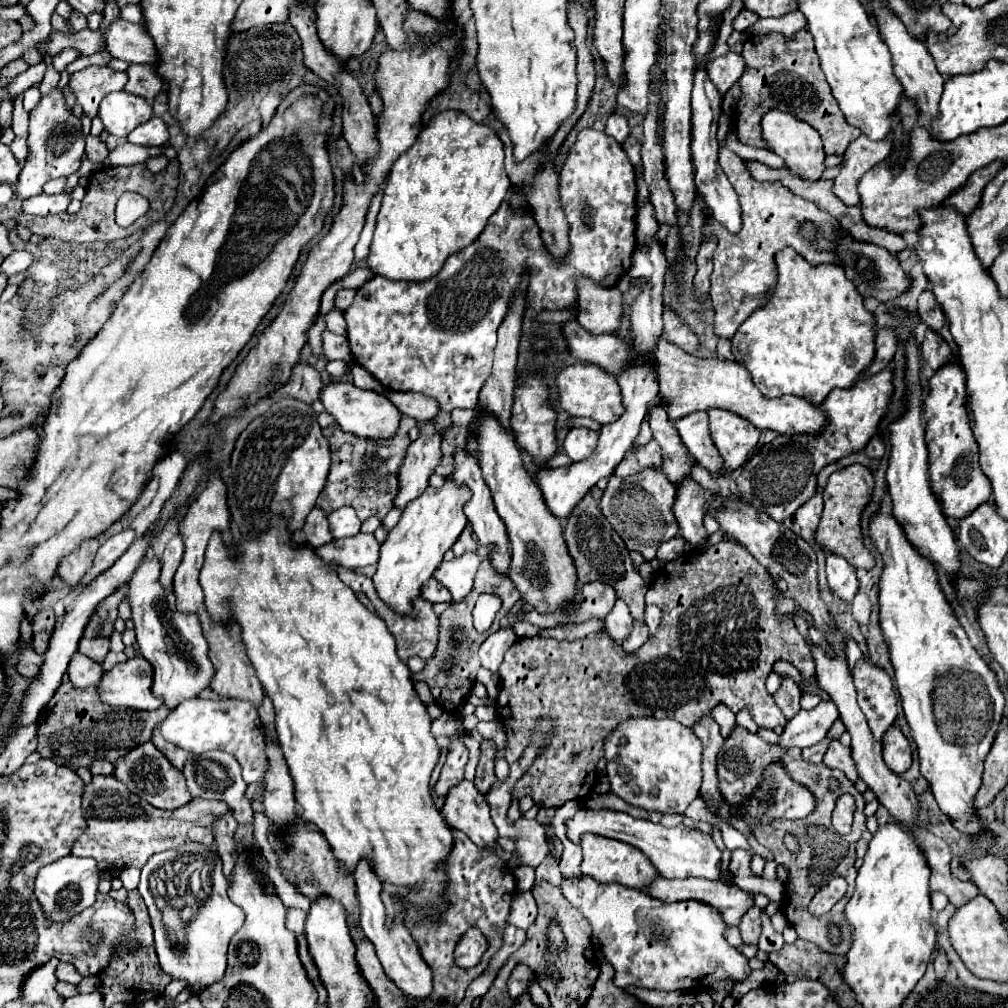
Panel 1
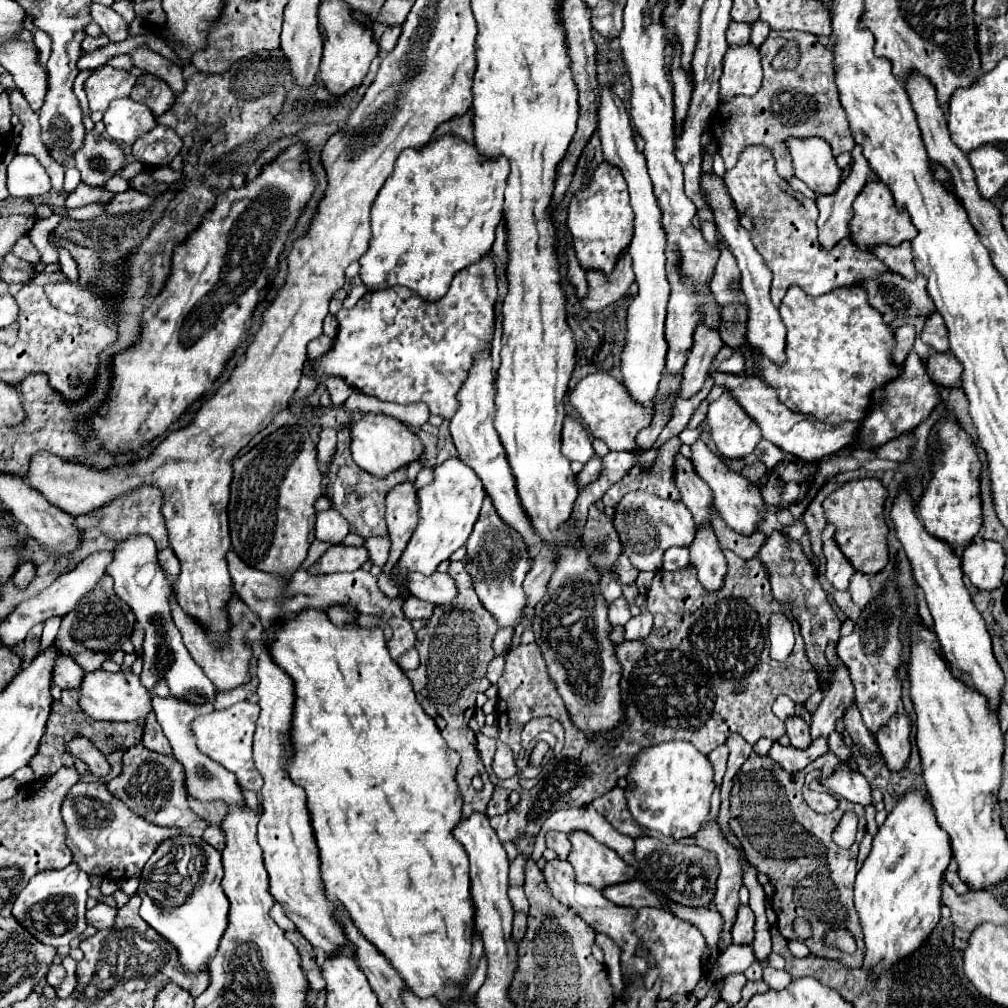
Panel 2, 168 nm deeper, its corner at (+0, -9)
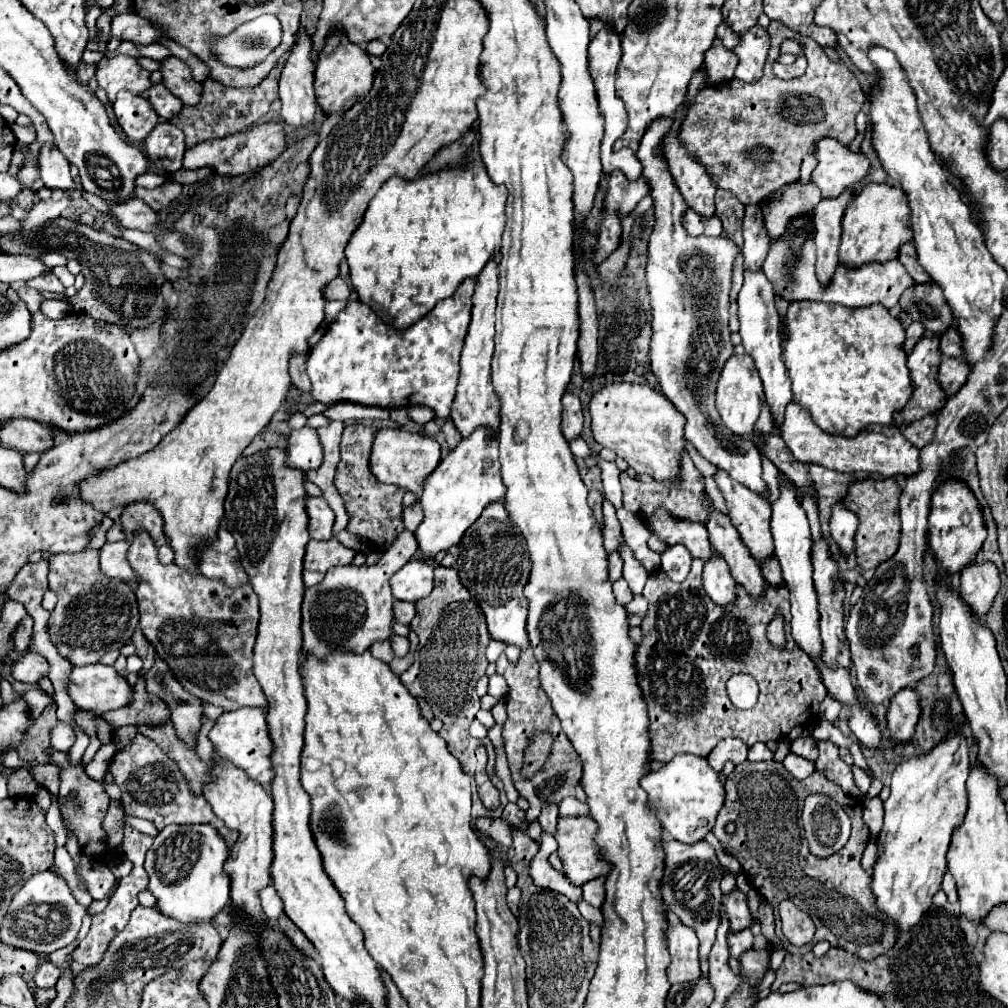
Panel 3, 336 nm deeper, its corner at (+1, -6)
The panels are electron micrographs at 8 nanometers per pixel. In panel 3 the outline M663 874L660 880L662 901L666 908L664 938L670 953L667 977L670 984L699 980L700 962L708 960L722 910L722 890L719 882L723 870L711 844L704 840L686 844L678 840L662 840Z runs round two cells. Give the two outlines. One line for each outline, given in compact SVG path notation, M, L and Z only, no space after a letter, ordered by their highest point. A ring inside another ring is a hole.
M662 840L664 852L663 874L660 880L662 901L666 910L679 917L683 925L695 930L699 940L699 961L708 960L713 943L716 939L716 930L719 927L720 910L722 910L722 890L719 882L723 878L723 870L717 854L711 844L704 840L686 844L678 840Z
M666 910L664 938L670 953L667 977L670 984L695 982L699 980L699 940L695 930L679 921L674 913Z

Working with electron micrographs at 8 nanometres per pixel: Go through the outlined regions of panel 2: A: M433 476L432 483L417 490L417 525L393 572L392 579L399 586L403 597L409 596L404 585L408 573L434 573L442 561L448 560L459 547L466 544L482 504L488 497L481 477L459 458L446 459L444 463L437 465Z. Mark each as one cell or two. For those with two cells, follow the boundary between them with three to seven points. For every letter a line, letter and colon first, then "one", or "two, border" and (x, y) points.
A: one

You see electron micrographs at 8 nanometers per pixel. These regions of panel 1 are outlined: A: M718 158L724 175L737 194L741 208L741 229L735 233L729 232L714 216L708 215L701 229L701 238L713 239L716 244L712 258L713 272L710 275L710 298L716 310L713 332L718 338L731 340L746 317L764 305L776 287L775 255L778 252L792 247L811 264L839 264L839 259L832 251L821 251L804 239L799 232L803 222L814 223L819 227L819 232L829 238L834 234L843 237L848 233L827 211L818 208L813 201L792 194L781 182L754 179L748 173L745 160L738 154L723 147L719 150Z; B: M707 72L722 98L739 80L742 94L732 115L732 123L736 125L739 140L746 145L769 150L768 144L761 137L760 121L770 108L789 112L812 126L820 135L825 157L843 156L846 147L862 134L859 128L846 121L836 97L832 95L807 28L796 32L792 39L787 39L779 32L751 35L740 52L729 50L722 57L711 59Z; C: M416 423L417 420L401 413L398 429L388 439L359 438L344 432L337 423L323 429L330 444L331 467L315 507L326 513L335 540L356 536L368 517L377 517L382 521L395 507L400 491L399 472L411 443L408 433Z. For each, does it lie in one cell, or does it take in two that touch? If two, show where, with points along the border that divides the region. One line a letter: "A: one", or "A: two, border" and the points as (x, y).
A: one
B: two, border (740, 52), (744, 66), (739, 79)
C: two, border (327, 515), (338, 507), (349, 505), (362, 521)

